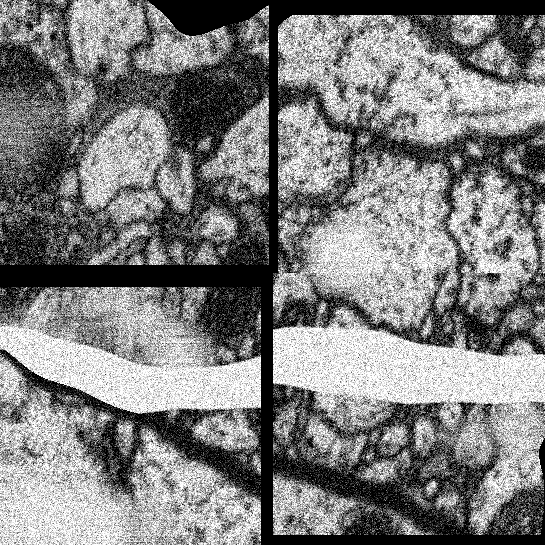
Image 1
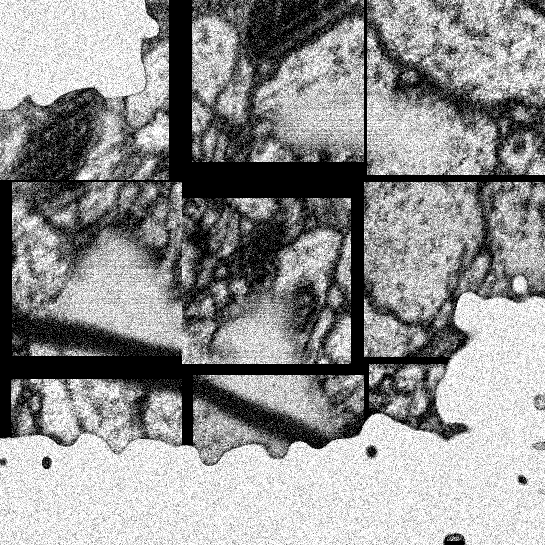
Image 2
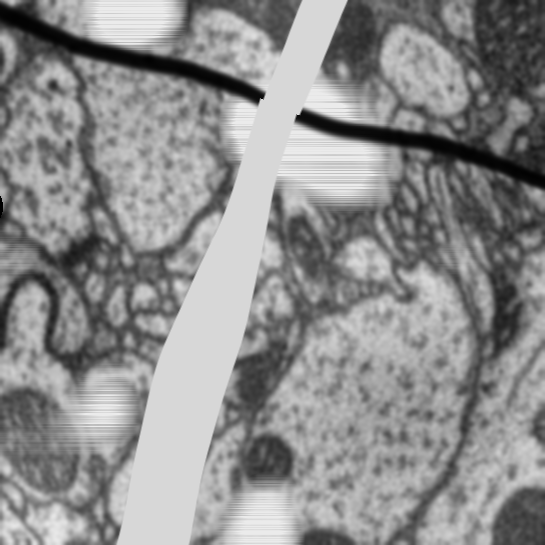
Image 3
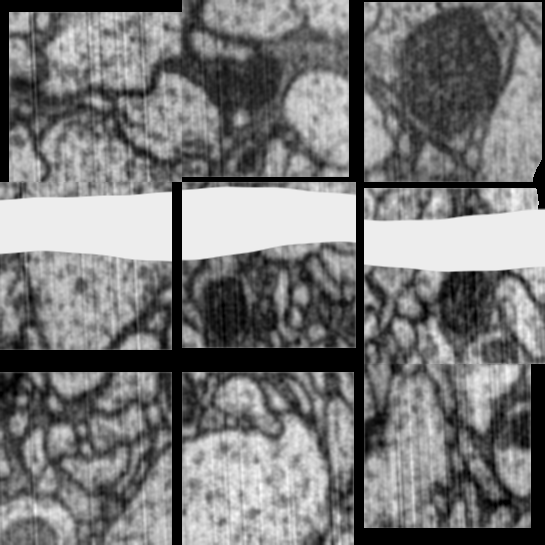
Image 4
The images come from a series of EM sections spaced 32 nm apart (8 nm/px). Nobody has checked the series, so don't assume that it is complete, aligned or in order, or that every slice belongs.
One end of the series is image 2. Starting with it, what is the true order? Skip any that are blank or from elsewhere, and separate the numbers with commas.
2, 1, 3, 4

